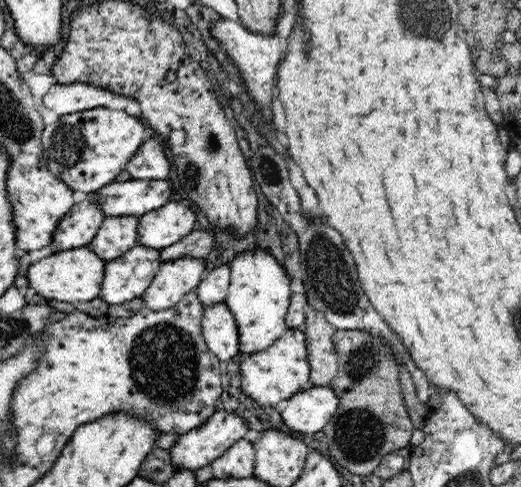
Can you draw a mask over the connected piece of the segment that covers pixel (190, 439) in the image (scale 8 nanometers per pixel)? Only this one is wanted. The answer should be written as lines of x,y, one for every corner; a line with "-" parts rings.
218,406
214,413
198,427
191,429
188,433
182,434
175,445
169,449
173,467
180,469
198,469
210,465
212,461
218,459
235,441
242,439
244,433
248,431
246,420
234,412
227,412

